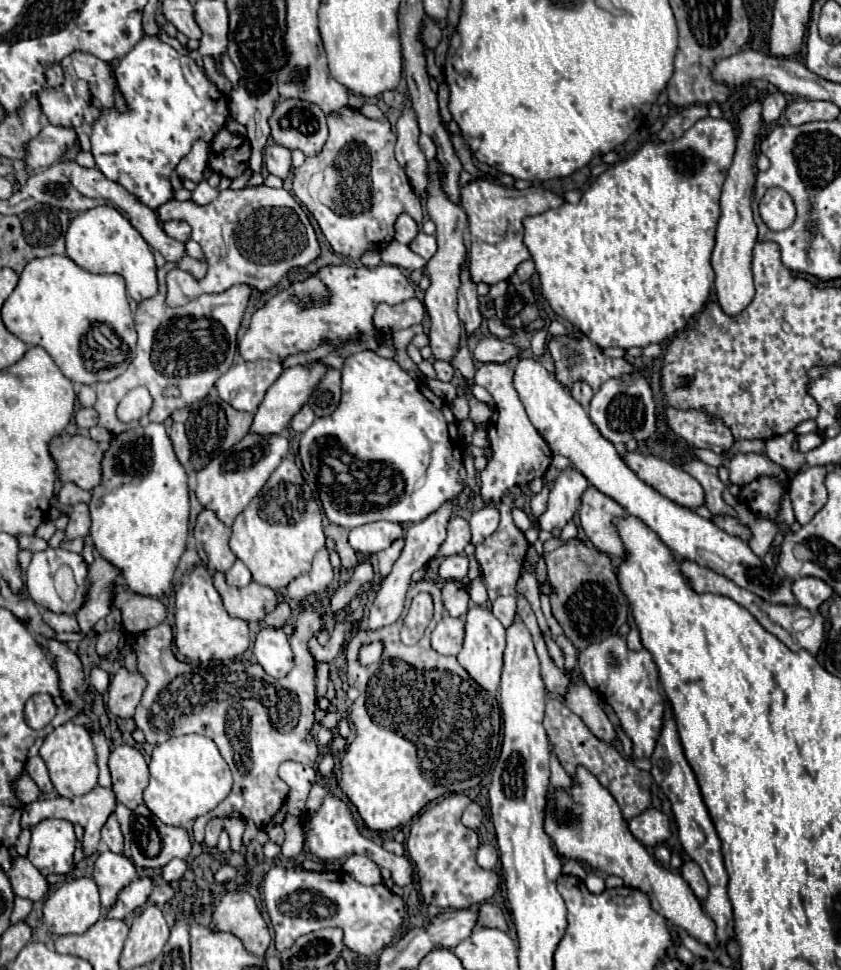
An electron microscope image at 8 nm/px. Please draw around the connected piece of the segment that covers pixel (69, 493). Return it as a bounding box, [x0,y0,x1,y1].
[58,484,90,506]

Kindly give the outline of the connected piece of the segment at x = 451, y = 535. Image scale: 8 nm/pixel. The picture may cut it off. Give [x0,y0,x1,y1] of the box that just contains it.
[436,516,470,558]

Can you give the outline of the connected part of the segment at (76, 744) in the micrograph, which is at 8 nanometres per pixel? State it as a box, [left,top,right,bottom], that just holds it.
[40,724,98,798]

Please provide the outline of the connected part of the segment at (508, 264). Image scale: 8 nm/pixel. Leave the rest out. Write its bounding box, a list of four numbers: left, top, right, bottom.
[460,178,564,286]

